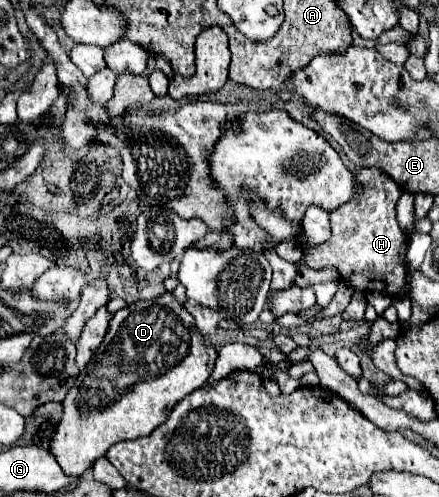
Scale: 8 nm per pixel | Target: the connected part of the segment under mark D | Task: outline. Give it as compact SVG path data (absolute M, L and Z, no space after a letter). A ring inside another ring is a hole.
M165 292L155 300L129 304L127 308L115 312L115 316L111 318L109 332L103 338L99 350L83 368L79 380L63 400L63 416L57 424L55 438L49 450L55 454L55 458L67 474L81 476L97 458L105 456L107 448L111 448L115 442L147 436L159 424L163 424L171 408L179 400L183 400L187 394L205 384L215 360L217 348L203 342L203 336L199 334L193 316L175 300L171 292ZM115 350L121 358L117 368Z

